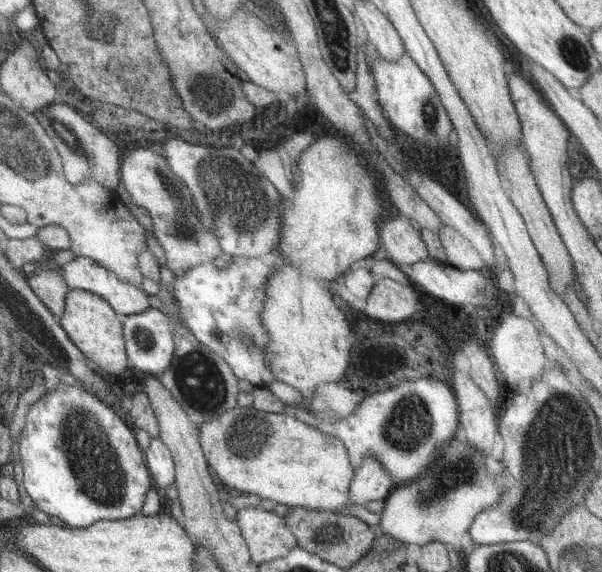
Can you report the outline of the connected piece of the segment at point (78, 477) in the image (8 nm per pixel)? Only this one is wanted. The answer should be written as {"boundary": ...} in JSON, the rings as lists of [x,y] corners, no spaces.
{"boundary":[[[65,384],[48,390],[28,409],[24,428],[17,439],[22,461],[22,489],[40,511],[76,528],[90,527],[98,521],[128,519],[141,513],[146,493],[153,487],[145,455],[142,455],[134,428],[127,419],[94,394]]]}

